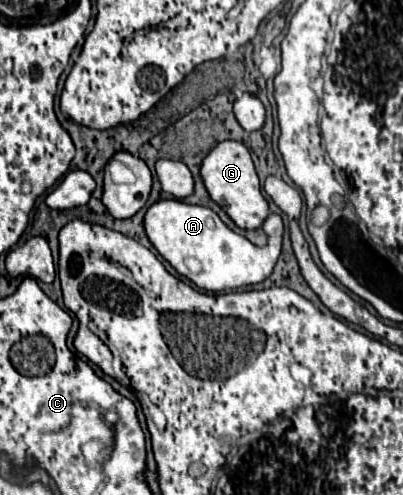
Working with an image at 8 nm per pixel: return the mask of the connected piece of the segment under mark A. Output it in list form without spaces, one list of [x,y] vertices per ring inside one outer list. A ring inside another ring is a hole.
[[[158,200],[152,204],[146,212],[144,228],[160,256],[164,256],[192,284],[208,292],[236,290],[264,282],[272,274],[280,254],[280,246],[276,246],[274,240],[260,248],[248,238],[232,232],[214,210],[192,206],[182,200]]]

